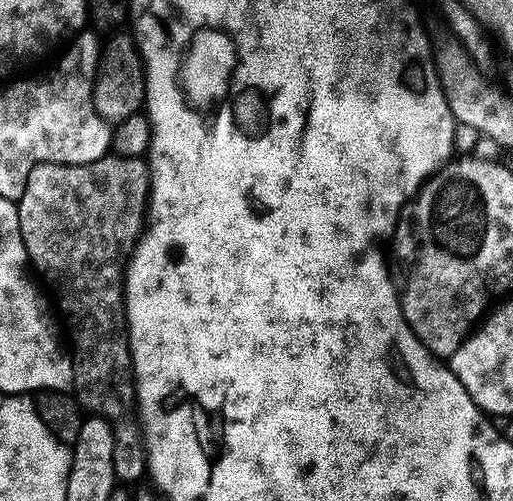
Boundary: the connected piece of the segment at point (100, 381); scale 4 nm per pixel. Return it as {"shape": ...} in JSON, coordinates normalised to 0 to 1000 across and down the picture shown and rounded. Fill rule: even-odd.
{"shape":[[[203,311],[187,323],[175,323],[164,331],[136,331],[125,323],[82,323],[57,343],[53,373],[45,393],[35,397],[37,413],[37,453],[45,485],[53,497],[53,511],[62,533],[68,531],[115,577],[115,619],[131,627],[131,643],[138,649],[138,683],[146,689],[142,699],[142,729],[150,756],[150,800],[172,828],[191,830],[203,836],[216,850],[216,860],[224,872],[220,886],[220,942],[234,964],[263,962],[271,952],[288,944],[287,934],[287,894],[275,864],[273,844],[267,840],[267,796],[263,792],[263,750],[255,737],[255,677],[248,673],[248,615],[244,609],[244,541],[251,531],[251,517],[275,473],[275,461],[283,451],[283,429],[290,419],[290,389],[294,385],[294,347],[290,331],[279,315],[234,315],[230,311]],[[244,463],[244,483],[248,491],[216,491],[216,479],[224,467]]]}

